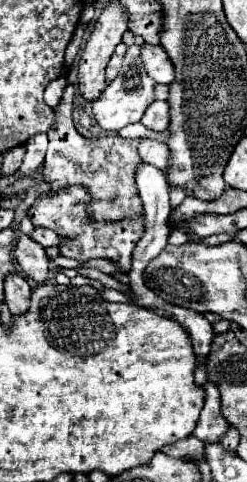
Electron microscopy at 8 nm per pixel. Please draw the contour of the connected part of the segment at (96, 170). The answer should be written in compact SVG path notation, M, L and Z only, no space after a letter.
M68 83L60 105L54 109L56 123L48 131L50 145L42 169L44 183L48 183L52 193L70 185L82 185L90 195L90 201L86 205L86 215L90 221L116 223L144 217L142 201L138 197L134 181L136 169L138 165L142 165L142 159L138 155L138 145L142 139L122 139L118 135L108 135L100 139L82 137L72 125L73 99L74 85Z

